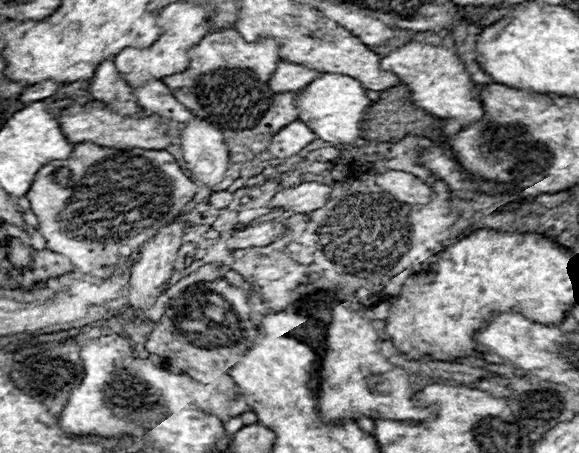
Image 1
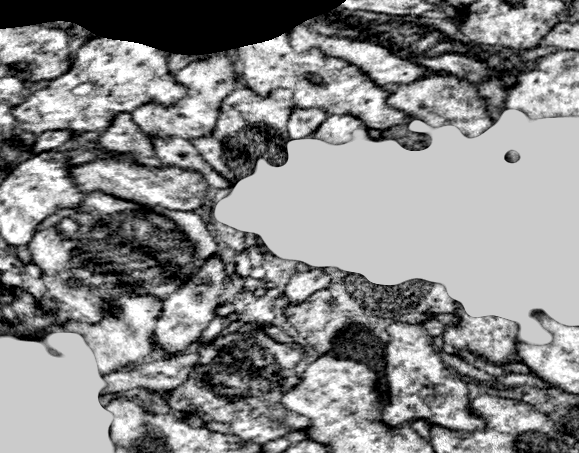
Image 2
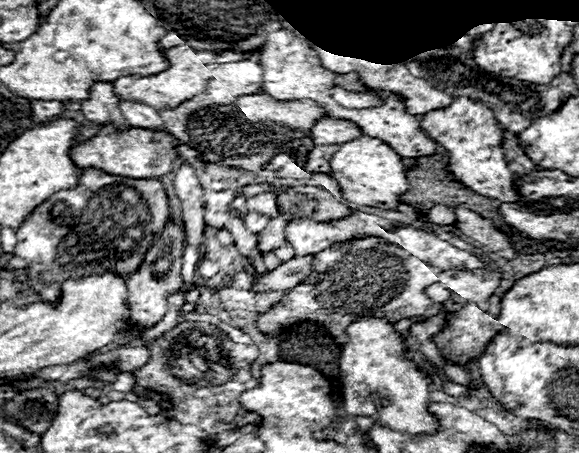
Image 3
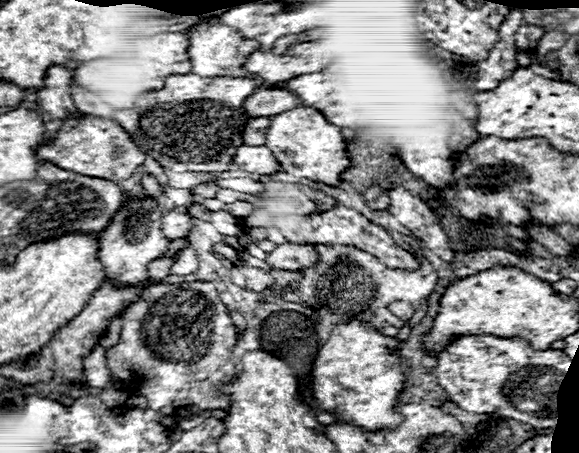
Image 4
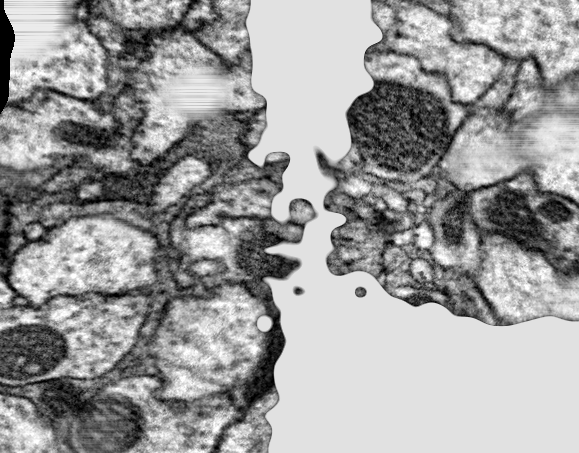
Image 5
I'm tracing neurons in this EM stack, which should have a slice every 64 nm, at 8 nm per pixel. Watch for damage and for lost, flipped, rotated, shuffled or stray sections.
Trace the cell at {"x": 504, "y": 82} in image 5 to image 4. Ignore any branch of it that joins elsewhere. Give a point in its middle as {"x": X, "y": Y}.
{"x": 88, "y": 103}

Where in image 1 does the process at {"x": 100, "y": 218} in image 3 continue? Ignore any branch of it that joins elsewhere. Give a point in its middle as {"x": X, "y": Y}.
{"x": 83, "y": 208}

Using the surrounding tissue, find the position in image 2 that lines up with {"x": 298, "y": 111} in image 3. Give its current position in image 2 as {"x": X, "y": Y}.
{"x": 278, "y": 102}

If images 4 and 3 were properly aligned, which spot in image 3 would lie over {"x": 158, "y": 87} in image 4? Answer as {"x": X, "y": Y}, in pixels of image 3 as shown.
{"x": 204, "y": 89}

